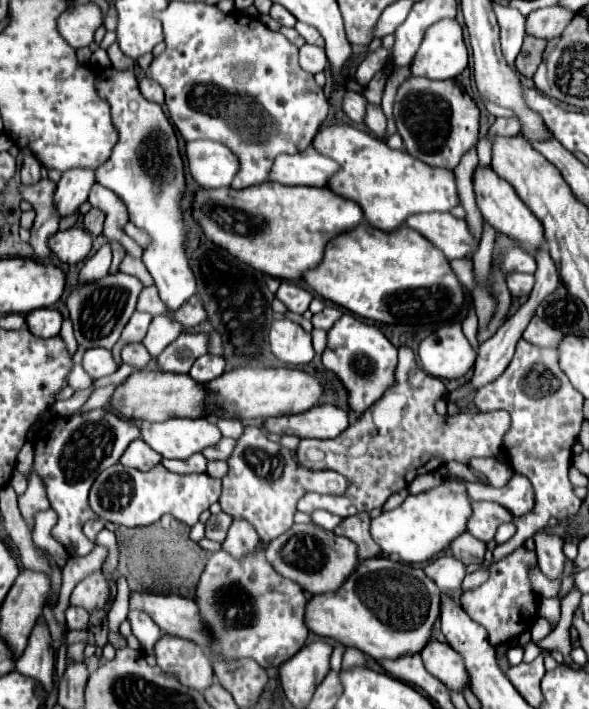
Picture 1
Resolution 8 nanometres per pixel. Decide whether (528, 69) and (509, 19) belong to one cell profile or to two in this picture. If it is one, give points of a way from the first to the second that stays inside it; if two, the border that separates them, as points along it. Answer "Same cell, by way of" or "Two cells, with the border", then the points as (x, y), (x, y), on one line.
Two cells, with the border (514, 65), (516, 56), (519, 54), (519, 51), (521, 50), (524, 41), (524, 36), (526, 34)

